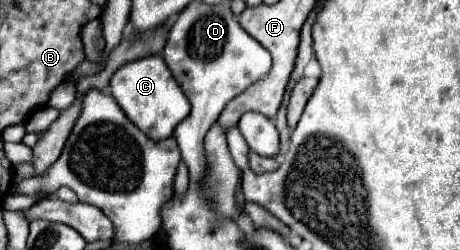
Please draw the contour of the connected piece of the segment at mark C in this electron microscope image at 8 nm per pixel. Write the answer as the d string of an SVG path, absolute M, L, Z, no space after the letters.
M158 55L144 57L128 65L122 65L114 73L108 91L116 99L120 109L126 113L126 117L152 141L162 141L170 137L176 125L180 125L190 113L190 103L186 95L174 81L164 59Z

